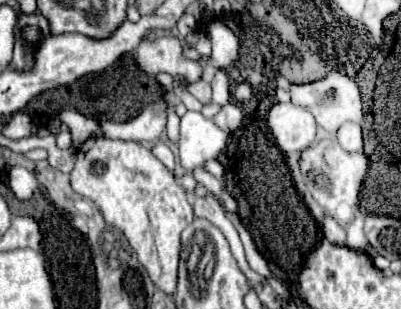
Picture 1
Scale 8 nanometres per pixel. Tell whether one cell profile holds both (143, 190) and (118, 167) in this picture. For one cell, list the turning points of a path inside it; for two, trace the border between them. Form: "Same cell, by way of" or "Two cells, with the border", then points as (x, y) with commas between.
Same cell, by way of (129, 186)

